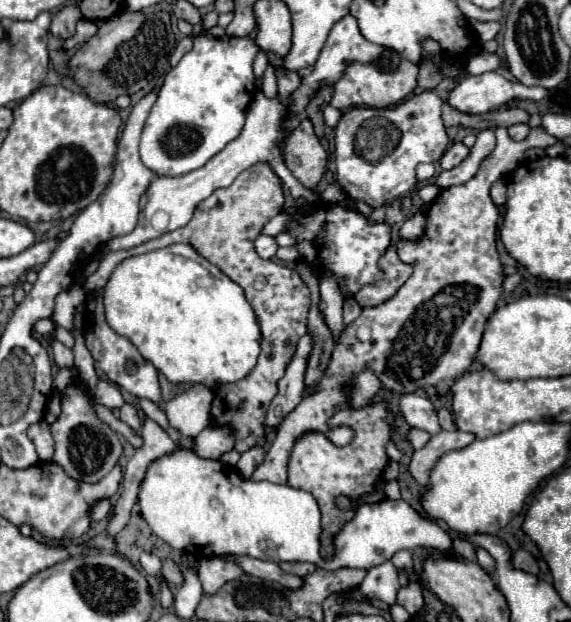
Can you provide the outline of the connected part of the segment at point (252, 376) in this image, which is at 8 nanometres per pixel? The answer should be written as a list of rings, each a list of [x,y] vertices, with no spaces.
[[[254,164],[252,168],[240,172],[240,176],[234,180],[232,186],[218,188],[216,192],[212,192],[212,196],[200,202],[194,210],[194,218],[186,226],[166,232],[164,236],[156,240],[148,240],[136,248],[106,254],[100,260],[100,266],[96,268],[96,272],[88,276],[84,284],[86,294],[96,294],[98,290],[104,288],[116,264],[122,262],[126,256],[144,254],[150,250],[166,248],[176,242],[184,242],[184,244],[190,244],[210,264],[218,266],[230,280],[242,286],[244,296],[254,308],[256,320],[260,324],[262,352],[258,356],[254,370],[244,380],[234,384],[218,384],[216,388],[212,388],[214,400],[210,408],[212,424],[232,428],[232,434],[236,436],[234,450],[238,452],[246,452],[266,434],[262,422],[272,398],[278,392],[276,382],[284,376],[286,366],[296,354],[298,340],[306,334],[306,316],[310,308],[310,292],[306,284],[300,280],[298,272],[282,264],[276,264],[272,260],[262,260],[254,250],[254,238],[258,238],[262,226],[272,216],[276,216],[282,206],[284,206],[284,196],[282,196],[280,176],[276,176],[270,164]]]

